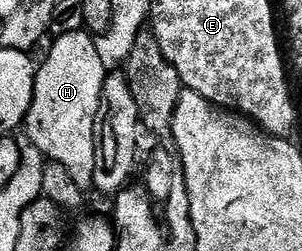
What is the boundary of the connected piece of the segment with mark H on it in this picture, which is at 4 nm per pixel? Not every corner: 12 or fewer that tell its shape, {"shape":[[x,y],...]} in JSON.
{"shape":[[81,30],[34,73],[24,121],[47,161],[86,190],[107,69]]}

